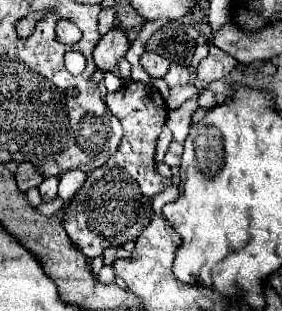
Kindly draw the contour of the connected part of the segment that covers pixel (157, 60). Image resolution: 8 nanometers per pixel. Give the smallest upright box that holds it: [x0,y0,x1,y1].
[140,51,170,77]

